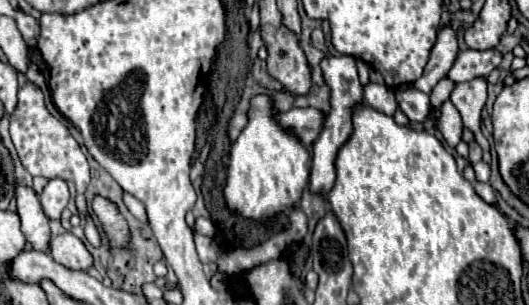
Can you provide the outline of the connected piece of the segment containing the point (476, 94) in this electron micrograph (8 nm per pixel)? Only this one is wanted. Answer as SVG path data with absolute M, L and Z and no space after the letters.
M474 78L470 82L456 84L456 88L450 96L452 104L458 108L462 120L468 124L468 130L474 132L474 138L482 146L482 150L490 150L488 140L480 132L480 112L486 104L486 98L488 98L486 86L488 86L486 78Z

